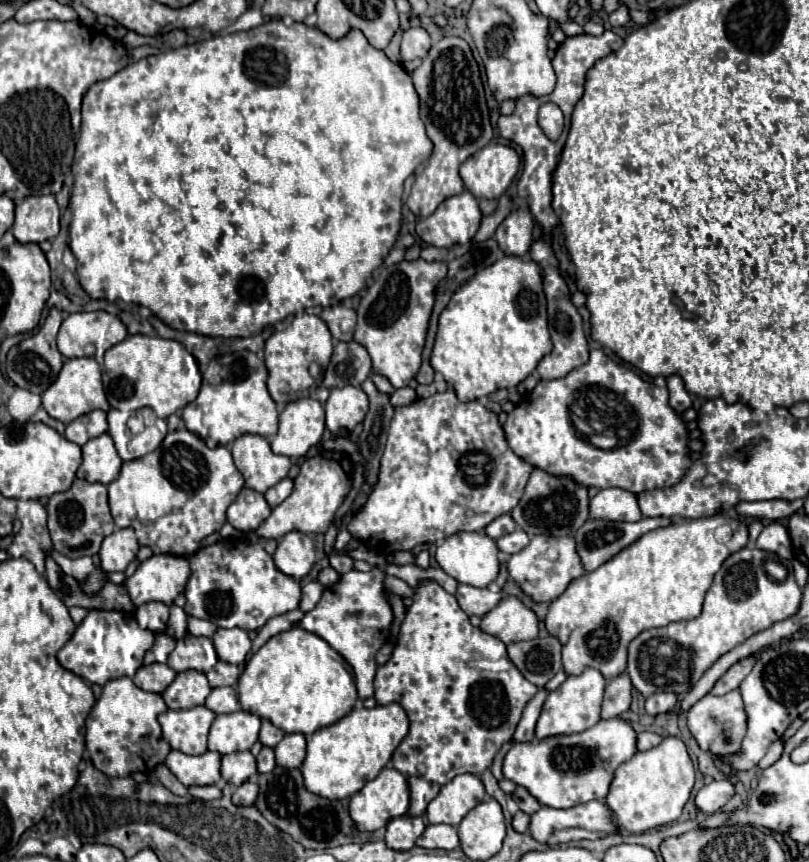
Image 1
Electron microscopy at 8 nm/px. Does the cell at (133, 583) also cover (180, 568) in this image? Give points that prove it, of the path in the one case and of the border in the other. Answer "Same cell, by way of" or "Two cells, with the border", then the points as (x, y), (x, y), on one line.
Same cell, by way of (155, 568), (173, 571)

